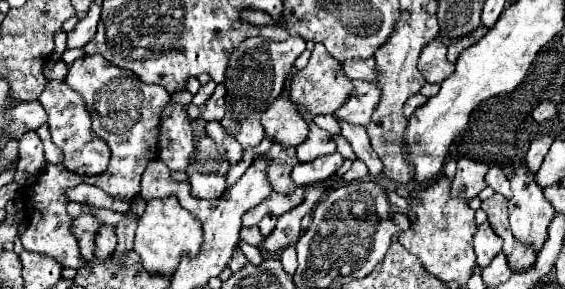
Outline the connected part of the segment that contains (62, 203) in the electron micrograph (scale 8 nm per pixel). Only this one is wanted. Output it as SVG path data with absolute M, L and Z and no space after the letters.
M46 163L42 173L32 183L28 183L20 189L20 197L22 197L22 203L24 203L26 215L28 215L28 227L20 237L26 251L36 251L36 253L50 255L58 263L62 263L64 267L80 269L80 267L86 265L86 259L80 255L78 239L72 233L72 217L66 213L66 205L68 205L66 191L84 183L84 181L86 181L84 177L80 177L72 171L66 171L62 165Z

